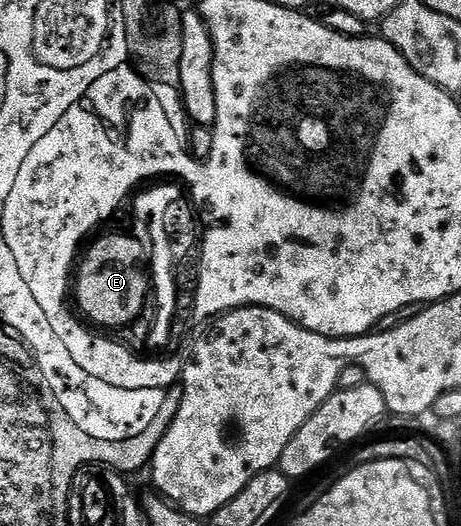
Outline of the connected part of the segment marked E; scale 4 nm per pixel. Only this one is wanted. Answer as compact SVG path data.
M113 233L97 240L82 263L80 260L75 273L73 295L77 297L84 315L105 327L123 327L133 322L140 315L146 297L147 300L149 297L146 257L146 246L129 235Z

